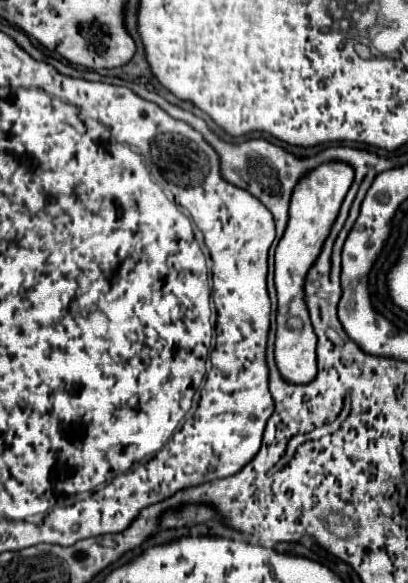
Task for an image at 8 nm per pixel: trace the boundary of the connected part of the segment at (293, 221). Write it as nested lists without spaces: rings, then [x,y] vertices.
[[[329,162],[315,168],[291,196],[289,224],[275,250],[275,286],[277,286],[277,340],[275,340],[275,362],[283,372],[283,378],[295,384],[307,384],[317,374],[317,334],[313,330],[307,304],[305,304],[305,278],[321,254],[321,248],[337,220],[343,198],[353,182],[353,170],[347,164]]]

